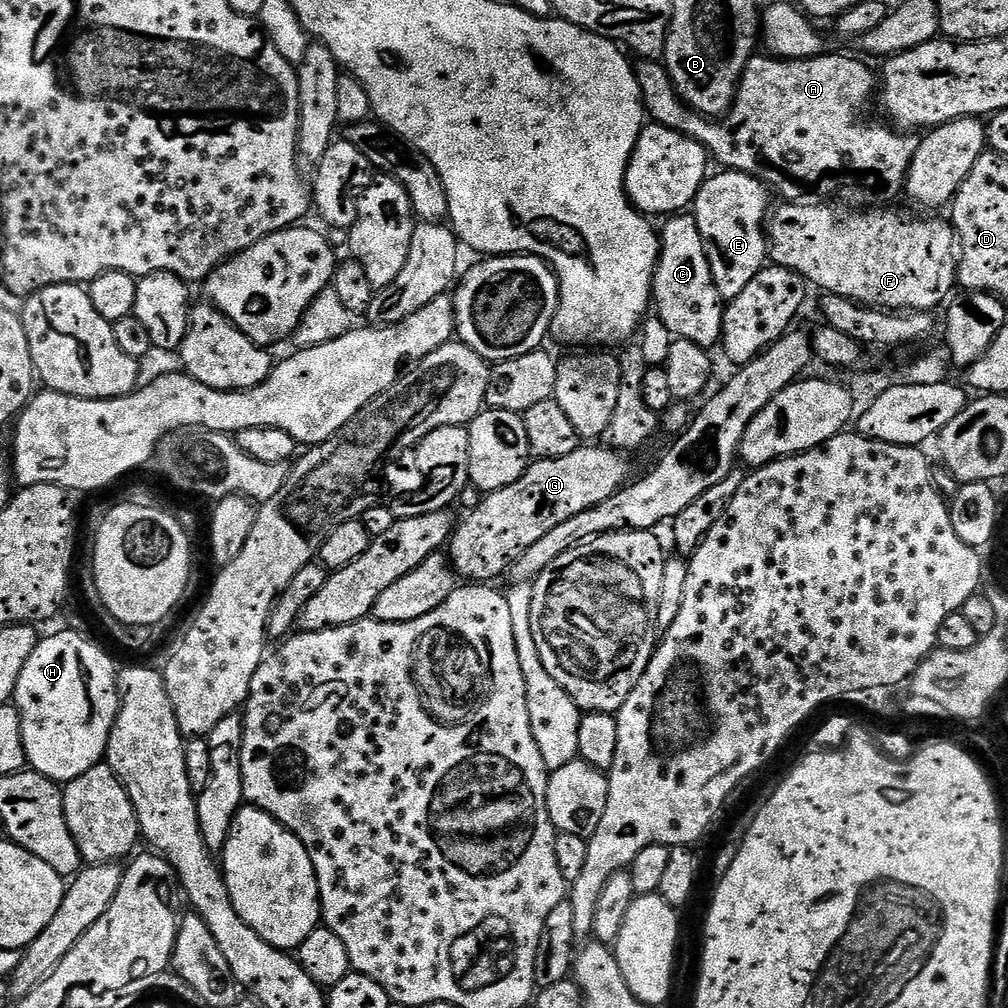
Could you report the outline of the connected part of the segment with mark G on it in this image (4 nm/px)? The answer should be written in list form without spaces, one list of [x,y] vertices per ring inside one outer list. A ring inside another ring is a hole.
[[[581,446],[566,458],[536,460],[510,486],[485,495],[484,500],[467,513],[464,521],[455,525],[446,552],[457,575],[468,582],[492,582],[495,576],[509,571],[510,565],[519,558],[538,538],[550,534],[554,526],[562,526],[566,518],[606,502],[613,494],[629,483],[627,455],[611,447]]]

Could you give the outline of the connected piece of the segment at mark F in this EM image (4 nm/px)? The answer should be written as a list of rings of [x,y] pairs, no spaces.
[[[784,202],[777,212],[775,209],[771,213],[766,231],[770,260],[775,267],[797,272],[809,285],[817,284],[821,293],[841,296],[853,300],[855,304],[865,304],[868,308],[882,308],[889,312],[932,312],[953,295],[958,284],[958,237],[947,219],[915,220],[892,208],[872,208],[869,212],[856,212],[853,216],[839,216],[834,209],[824,204],[808,203]]]

